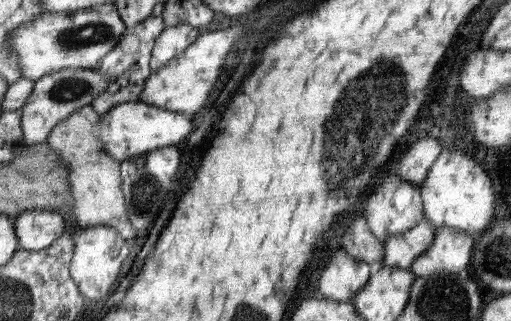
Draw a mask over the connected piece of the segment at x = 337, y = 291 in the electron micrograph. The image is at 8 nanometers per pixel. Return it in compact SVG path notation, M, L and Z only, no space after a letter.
M343 250L333 252L325 270L321 266L321 276L317 278L317 290L331 300L352 300L352 297L369 281L369 264L349 256Z

